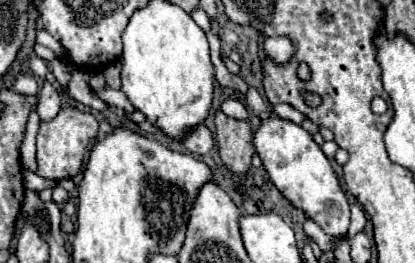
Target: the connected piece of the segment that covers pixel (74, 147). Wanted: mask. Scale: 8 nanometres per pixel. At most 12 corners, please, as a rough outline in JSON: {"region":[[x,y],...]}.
{"region":[[62,108],[40,124],[38,174],[80,174],[98,134],[92,114]]}

